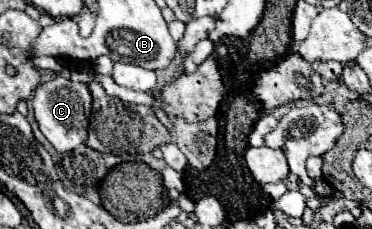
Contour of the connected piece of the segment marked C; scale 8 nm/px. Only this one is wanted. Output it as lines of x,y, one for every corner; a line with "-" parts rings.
55,77
47,83
41,83
33,91
33,113
39,123
39,129
59,153
73,151
81,143
85,143
89,127
85,111
91,111
91,93
87,83
73,83
71,79

